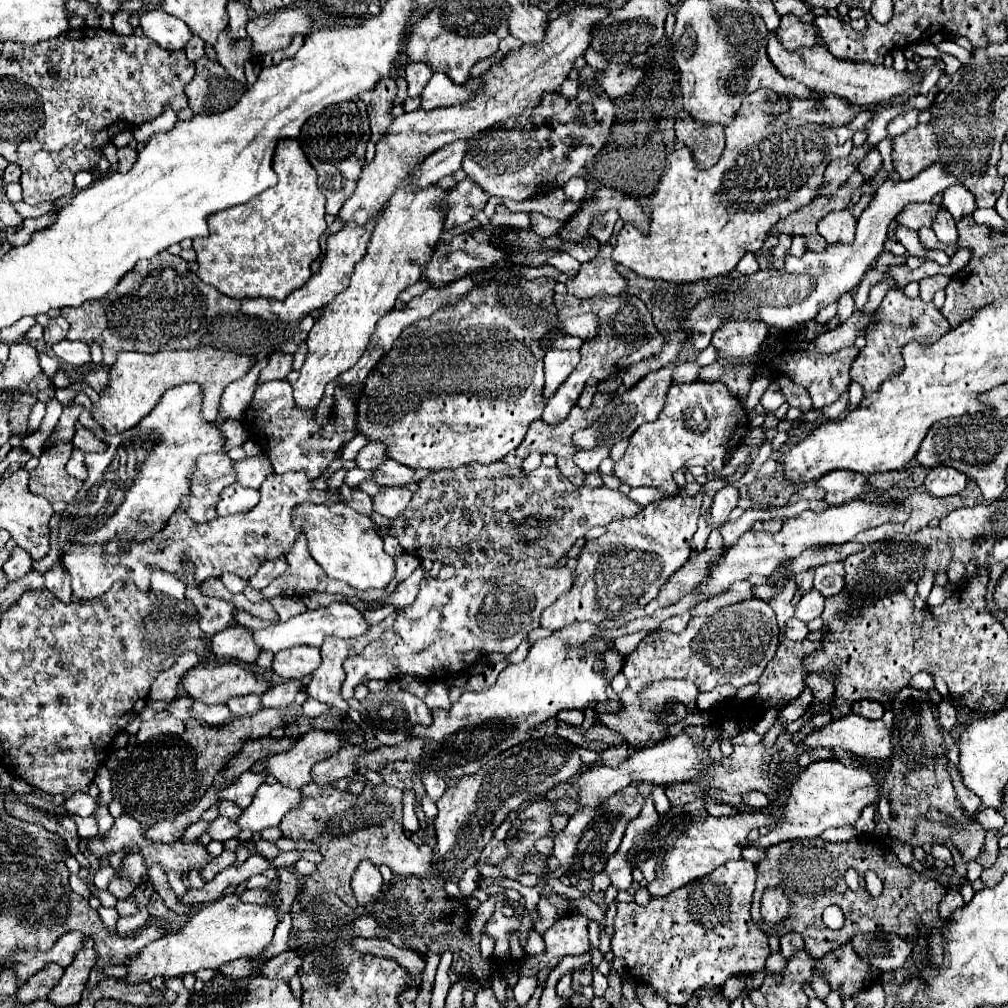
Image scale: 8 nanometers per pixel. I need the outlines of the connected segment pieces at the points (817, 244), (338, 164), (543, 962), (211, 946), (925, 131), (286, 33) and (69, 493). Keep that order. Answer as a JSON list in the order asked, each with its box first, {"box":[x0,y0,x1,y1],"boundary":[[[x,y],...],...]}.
[{"box":[768,173,866,251],"boundary":[[[852,173],[850,179],[838,189],[838,193],[828,195],[828,197],[818,197],[814,199],[814,203],[802,207],[800,211],[794,211],[792,215],[788,215],[786,219],[782,219],[780,223],[776,223],[776,227],[772,227],[772,231],[768,235],[776,235],[776,233],[786,233],[786,235],[804,235],[806,237],[806,249],[808,251],[824,251],[826,249],[826,239],[822,235],[818,235],[816,231],[816,223],[830,211],[834,209],[846,209],[850,203],[850,195],[854,189],[864,187],[866,179],[862,177],[862,173]]]},{"box":[298,101,370,215],"boundary":[[[354,101],[326,107],[324,111],[312,115],[308,123],[304,123],[298,141],[312,167],[318,171],[318,187],[326,197],[326,213],[338,215],[344,201],[356,189],[362,163],[366,161],[364,153],[366,153],[366,143],[370,141],[370,123],[368,123],[366,107]]]},{"box":[526,911,590,975],"boundary":[[[570,911],[550,929],[546,929],[542,939],[546,943],[546,949],[540,955],[526,957],[526,975],[536,975],[544,967],[556,967],[568,955],[580,955],[590,951],[588,919],[576,911]]]},{"box":[124,895,278,983],"boundary":[[[224,895],[222,899],[202,907],[182,929],[148,943],[138,957],[130,961],[124,981],[142,983],[156,975],[164,979],[184,977],[186,973],[196,973],[198,969],[218,969],[222,963],[234,959],[258,961],[264,947],[272,941],[276,925],[278,917],[274,907],[244,903],[238,895]]]},{"box":[892,125,938,181],"boundary":[[[916,125],[914,129],[892,139],[892,163],[900,179],[908,181],[920,171],[938,161],[936,135],[930,125]]]},{"box":[248,7,312,55],"boundary":[[[288,7],[262,17],[252,15],[248,21],[248,37],[252,41],[252,55],[266,55],[290,45],[294,33],[306,35],[312,29],[306,9]]]},{"box":[29,443,82,503],"boundary":[[[56,443],[46,449],[39,457],[39,464],[34,471],[30,471],[29,490],[34,495],[46,497],[52,501],[70,503],[82,487],[82,481],[66,473],[66,463],[70,459],[72,445],[70,443]]]}]

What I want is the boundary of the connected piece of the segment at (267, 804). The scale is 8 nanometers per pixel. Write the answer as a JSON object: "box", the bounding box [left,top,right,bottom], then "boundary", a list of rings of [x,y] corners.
{"box":[236,781,300,843],"boundary":[[[278,781],[274,785],[260,785],[252,805],[246,807],[236,821],[240,827],[240,835],[236,839],[244,843],[266,827],[278,827],[282,817],[300,805],[300,799],[300,791],[292,791]]]}

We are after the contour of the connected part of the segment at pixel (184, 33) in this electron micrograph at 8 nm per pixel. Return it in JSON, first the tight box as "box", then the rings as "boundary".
{"box":[140,9,192,51],"boundary":[[[154,9],[144,13],[140,17],[140,29],[146,37],[150,37],[168,51],[184,49],[184,45],[192,37],[190,27],[182,19],[168,15],[164,9]]]}

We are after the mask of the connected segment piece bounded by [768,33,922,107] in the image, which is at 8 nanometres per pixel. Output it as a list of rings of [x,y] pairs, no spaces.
[[[770,33],[770,39],[768,39],[768,57],[772,59],[772,63],[784,77],[790,77],[790,79],[794,77],[796,81],[804,83],[808,89],[812,89],[816,93],[832,93],[838,97],[846,97],[848,101],[852,101],[854,105],[860,105],[860,107],[890,101],[896,95],[904,93],[906,89],[910,89],[922,81],[922,77],[918,73],[910,73],[910,71],[898,73],[892,67],[888,69],[884,65],[834,59],[834,55],[828,53],[828,49],[818,43],[812,47],[800,47],[798,51],[786,51],[778,43],[774,33]]]

